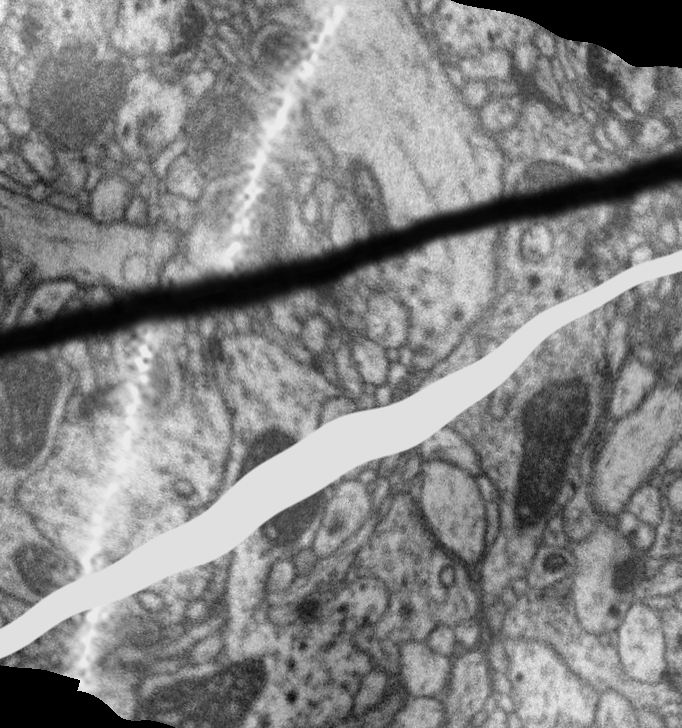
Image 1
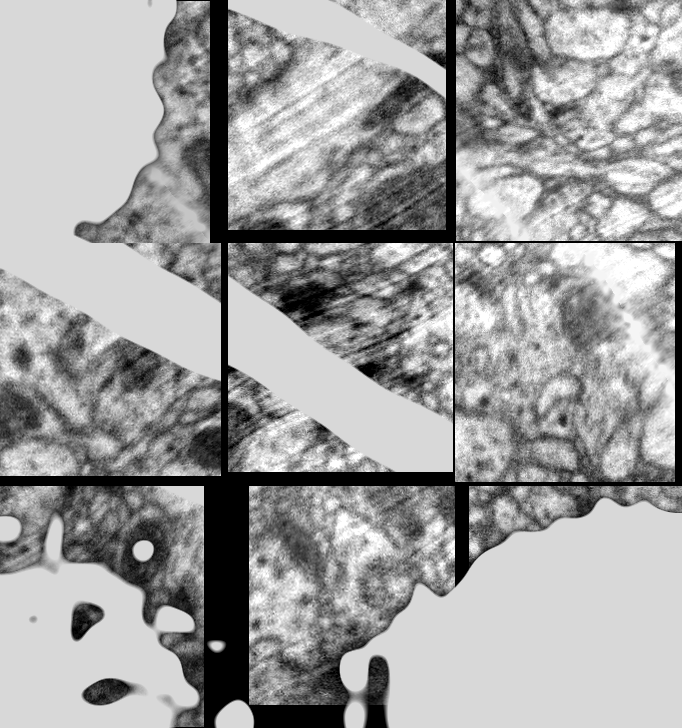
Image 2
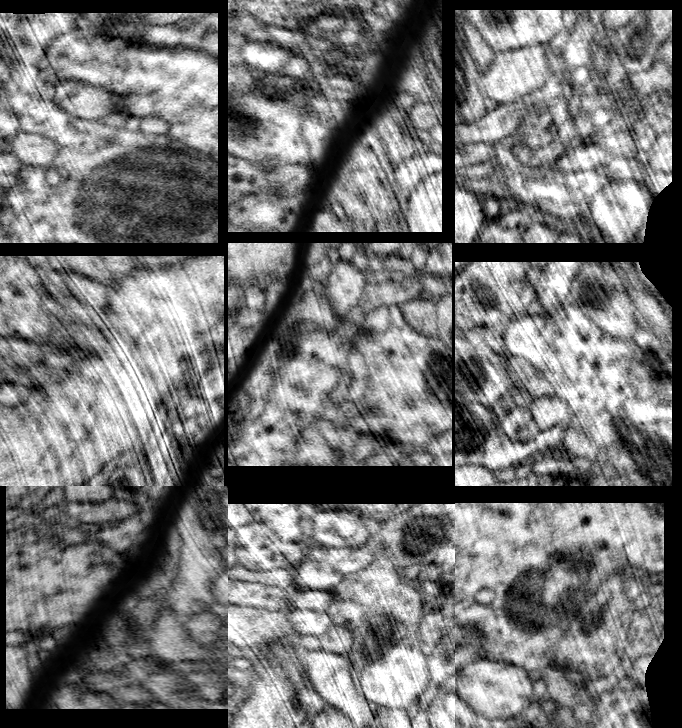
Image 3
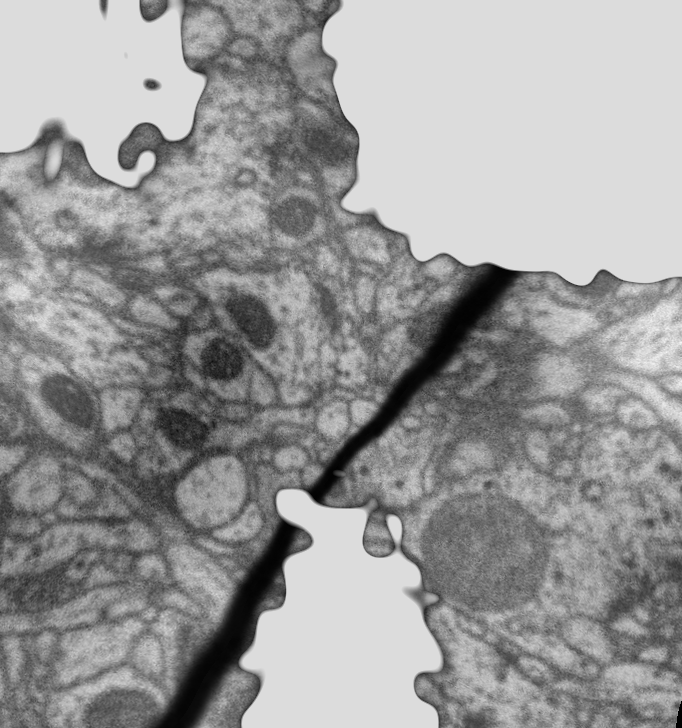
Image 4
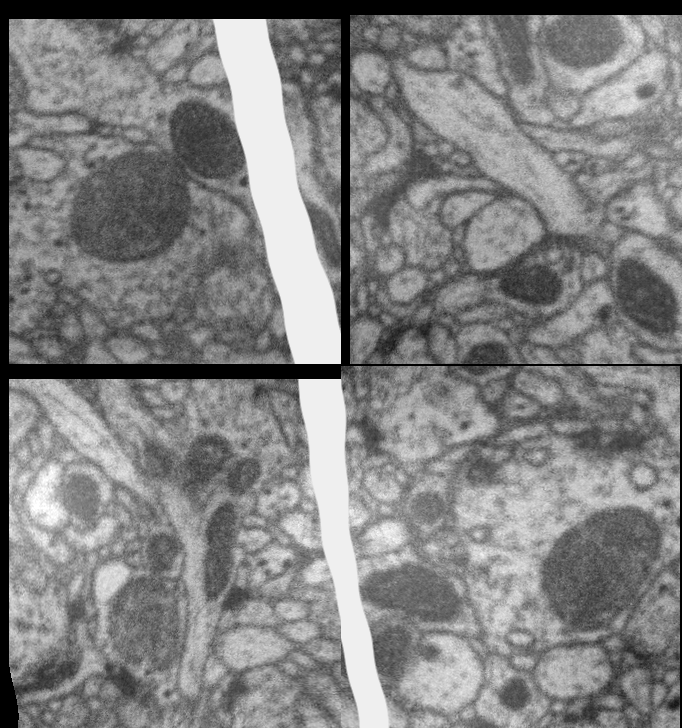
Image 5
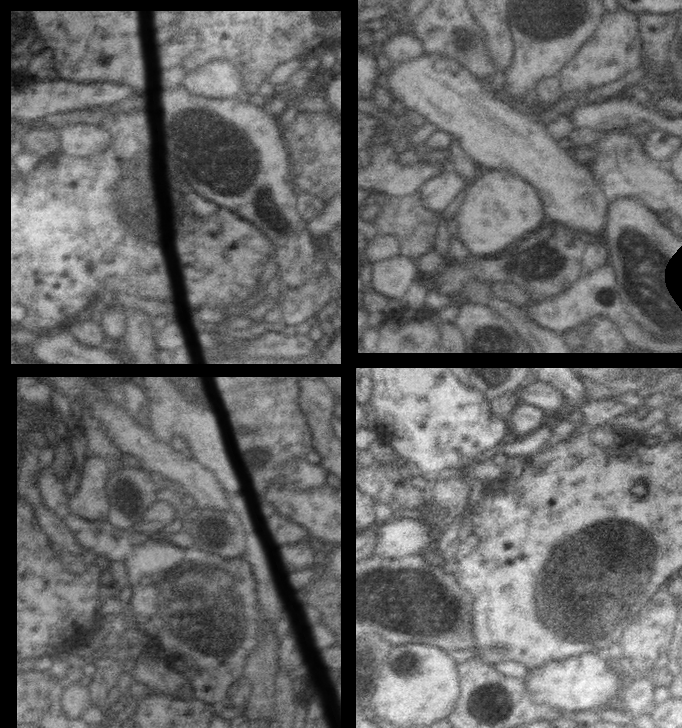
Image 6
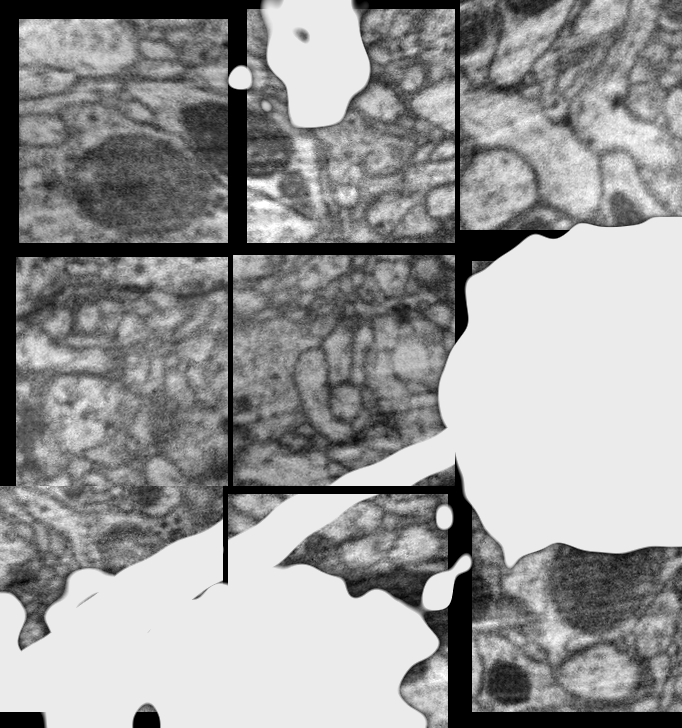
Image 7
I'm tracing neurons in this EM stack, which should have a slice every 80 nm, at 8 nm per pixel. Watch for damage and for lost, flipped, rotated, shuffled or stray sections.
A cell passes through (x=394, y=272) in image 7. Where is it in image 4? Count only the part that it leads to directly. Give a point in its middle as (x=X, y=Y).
(x=290, y=455)

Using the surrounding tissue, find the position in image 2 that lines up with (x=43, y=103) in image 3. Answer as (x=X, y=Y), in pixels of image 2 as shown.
(x=523, y=513)

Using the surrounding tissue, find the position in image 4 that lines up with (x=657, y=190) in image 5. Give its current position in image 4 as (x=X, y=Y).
(x=61, y=521)

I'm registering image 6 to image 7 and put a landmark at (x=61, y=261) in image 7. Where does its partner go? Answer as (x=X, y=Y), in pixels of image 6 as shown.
(x=98, y=273)

